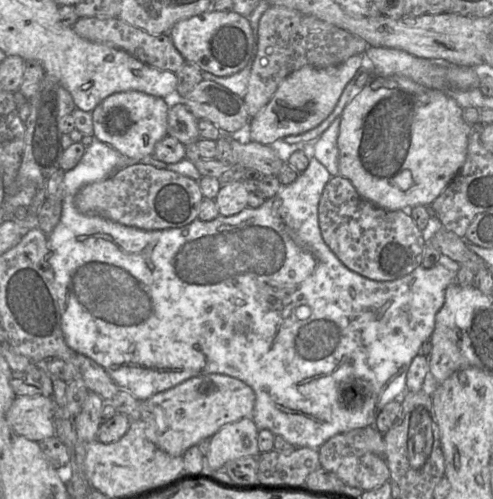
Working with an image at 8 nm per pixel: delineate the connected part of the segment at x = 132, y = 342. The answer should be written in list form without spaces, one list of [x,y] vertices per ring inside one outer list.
[[[94,138],[86,148],[80,162],[64,173],[64,198],[61,218],[48,235],[49,262],[54,271],[57,299],[61,312],[61,329],[66,344],[100,365],[120,390],[125,390],[139,401],[166,391],[179,383],[200,375],[223,374],[243,381],[256,395],[253,421],[259,430],[268,429],[293,446],[319,449],[331,437],[354,429],[374,426],[383,407],[400,400],[407,391],[406,376],[413,358],[419,354],[422,343],[430,339],[435,328],[436,315],[445,300],[446,288],[456,282],[457,273],[437,263],[432,268],[417,267],[408,275],[393,281],[375,281],[349,270],[324,242],[318,223],[318,205],[331,175],[315,157],[308,167],[290,185],[283,186],[273,198],[258,208],[246,208],[232,216],[219,215],[211,221],[196,219],[191,223],[165,230],[144,231],[123,226],[100,216],[87,216],[75,206],[75,196],[85,185],[103,181],[115,171],[133,164],[149,164],[159,169],[171,170],[194,180],[202,177],[195,165],[184,158],[177,163],[165,163],[153,155],[141,159],[129,158],[110,145]]]

